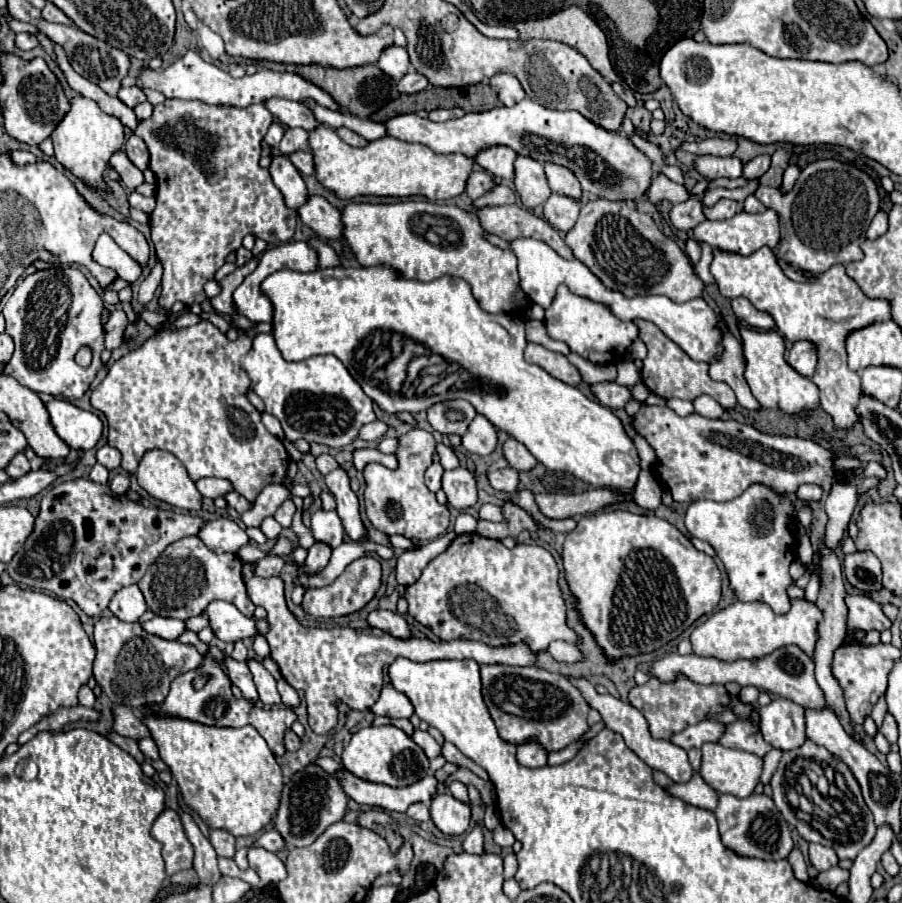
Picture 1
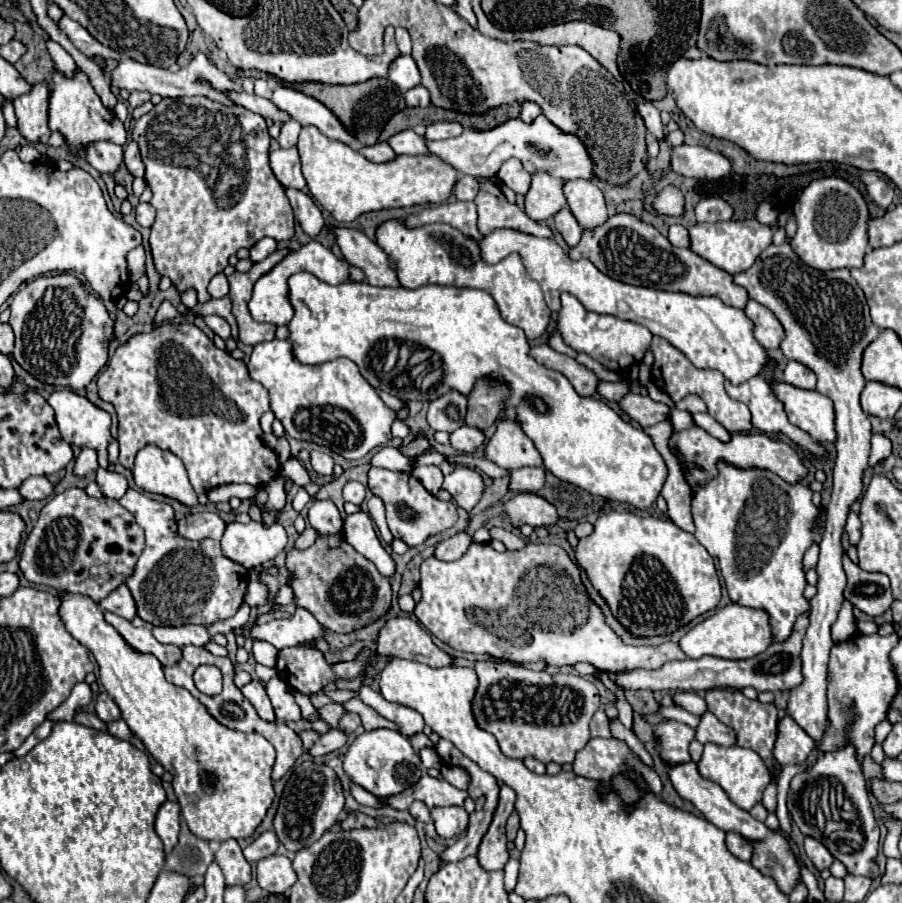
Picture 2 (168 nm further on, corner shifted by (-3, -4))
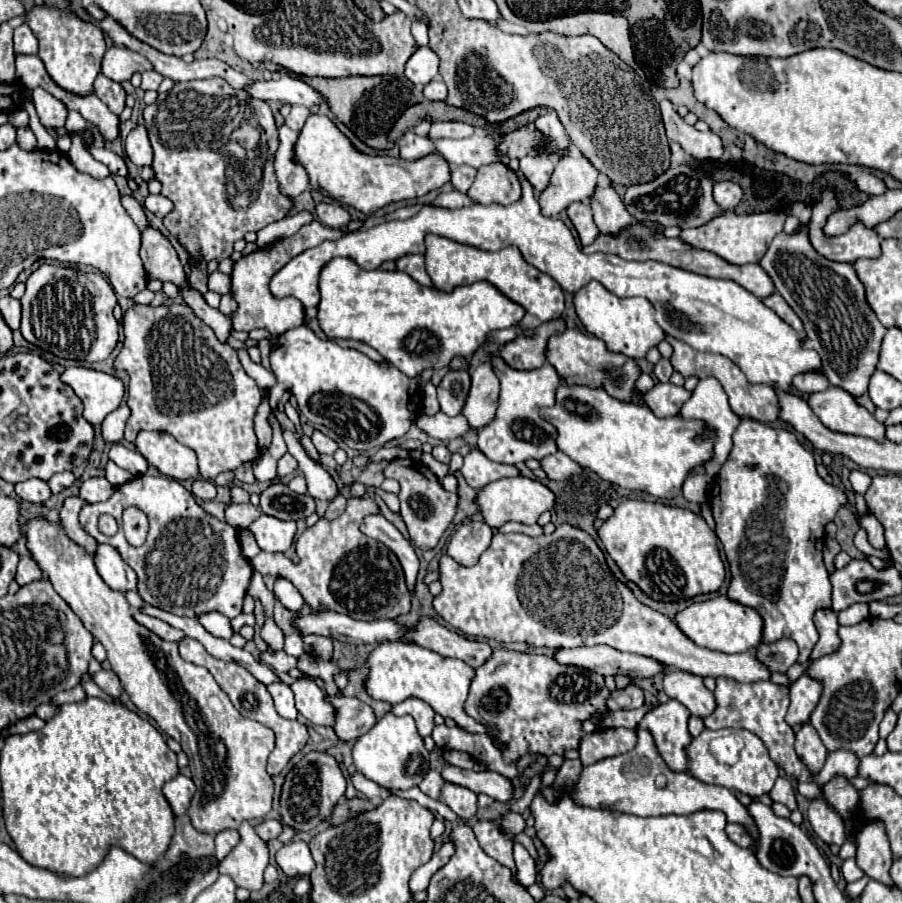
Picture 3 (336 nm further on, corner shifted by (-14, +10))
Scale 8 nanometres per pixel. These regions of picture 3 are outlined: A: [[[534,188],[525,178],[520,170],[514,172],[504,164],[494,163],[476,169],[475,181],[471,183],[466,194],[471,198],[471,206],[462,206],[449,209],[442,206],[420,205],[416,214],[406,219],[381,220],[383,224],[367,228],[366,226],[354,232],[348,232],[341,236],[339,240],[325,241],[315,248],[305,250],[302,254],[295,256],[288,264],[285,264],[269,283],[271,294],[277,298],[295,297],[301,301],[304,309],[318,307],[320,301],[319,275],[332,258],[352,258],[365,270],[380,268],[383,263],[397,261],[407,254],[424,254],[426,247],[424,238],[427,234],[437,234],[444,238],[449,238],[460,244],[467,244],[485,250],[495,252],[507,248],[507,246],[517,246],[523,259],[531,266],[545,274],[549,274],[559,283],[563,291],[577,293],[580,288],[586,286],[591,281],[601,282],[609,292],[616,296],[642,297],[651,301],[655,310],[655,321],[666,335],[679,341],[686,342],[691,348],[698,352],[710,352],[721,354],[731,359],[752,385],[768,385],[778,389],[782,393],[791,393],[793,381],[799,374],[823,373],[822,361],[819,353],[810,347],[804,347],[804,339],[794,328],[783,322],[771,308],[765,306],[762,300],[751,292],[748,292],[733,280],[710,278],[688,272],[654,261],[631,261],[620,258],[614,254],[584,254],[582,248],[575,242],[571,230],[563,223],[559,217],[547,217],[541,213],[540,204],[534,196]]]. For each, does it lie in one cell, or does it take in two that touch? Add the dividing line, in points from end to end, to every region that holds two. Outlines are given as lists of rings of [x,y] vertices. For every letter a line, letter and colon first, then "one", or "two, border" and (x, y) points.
A: two, border (516, 172), (521, 187), (519, 199), (506, 205), (497, 202), (473, 203)

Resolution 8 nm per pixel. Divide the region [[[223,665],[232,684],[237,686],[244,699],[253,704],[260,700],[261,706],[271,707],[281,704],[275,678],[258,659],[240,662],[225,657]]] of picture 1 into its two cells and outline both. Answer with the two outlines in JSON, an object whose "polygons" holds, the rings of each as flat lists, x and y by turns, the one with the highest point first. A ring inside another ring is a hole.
{"polygons":[[[227,656,223,659,223,665,227,676,229,676,229,680,241,690,243,694,242,698,247,699,248,702,252,702,253,704,257,703,260,700,258,690,255,687,247,661,240,662]],[[258,659,247,661,253,676,255,687,257,687,261,706,271,707,281,704,281,696,277,690,275,678,271,676,265,666]]]}

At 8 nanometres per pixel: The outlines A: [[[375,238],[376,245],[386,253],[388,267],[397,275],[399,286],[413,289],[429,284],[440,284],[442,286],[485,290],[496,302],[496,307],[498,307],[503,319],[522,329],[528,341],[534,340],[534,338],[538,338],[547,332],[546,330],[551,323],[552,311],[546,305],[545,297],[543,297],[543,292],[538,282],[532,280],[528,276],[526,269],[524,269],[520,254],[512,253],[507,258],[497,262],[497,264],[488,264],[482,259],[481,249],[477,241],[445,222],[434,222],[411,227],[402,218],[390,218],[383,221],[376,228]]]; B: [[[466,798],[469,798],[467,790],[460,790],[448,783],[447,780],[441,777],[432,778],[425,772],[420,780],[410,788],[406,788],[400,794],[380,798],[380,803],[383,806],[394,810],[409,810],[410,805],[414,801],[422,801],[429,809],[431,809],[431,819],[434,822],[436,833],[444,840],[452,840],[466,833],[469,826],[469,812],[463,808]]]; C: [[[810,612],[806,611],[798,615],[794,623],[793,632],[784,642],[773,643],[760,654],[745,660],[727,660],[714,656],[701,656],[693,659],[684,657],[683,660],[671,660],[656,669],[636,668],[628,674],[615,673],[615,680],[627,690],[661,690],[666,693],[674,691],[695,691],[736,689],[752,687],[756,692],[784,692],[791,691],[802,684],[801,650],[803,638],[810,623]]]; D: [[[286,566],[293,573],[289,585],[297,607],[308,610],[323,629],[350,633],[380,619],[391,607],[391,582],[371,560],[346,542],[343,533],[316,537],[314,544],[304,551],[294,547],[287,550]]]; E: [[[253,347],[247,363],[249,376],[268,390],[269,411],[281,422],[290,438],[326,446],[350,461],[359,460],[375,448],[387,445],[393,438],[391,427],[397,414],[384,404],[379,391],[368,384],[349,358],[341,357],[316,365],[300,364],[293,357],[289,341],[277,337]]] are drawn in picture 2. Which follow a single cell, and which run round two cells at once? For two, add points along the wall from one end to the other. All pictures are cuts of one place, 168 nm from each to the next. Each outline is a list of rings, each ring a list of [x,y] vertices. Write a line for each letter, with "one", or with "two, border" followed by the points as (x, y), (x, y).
A: one
B: two, border (462, 806), (453, 804), (430, 808)
C: one
D: one
E: one

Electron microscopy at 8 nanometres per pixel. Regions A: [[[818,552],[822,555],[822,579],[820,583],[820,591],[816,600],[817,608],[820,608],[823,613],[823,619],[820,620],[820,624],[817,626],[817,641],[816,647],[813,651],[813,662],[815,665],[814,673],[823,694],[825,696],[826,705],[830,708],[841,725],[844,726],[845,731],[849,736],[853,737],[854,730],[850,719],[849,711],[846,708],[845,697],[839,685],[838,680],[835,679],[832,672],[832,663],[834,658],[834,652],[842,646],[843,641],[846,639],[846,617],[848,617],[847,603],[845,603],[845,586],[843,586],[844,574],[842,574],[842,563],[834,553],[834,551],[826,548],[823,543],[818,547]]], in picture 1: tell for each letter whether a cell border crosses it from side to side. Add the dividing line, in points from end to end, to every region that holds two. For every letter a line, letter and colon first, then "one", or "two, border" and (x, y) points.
A: one

